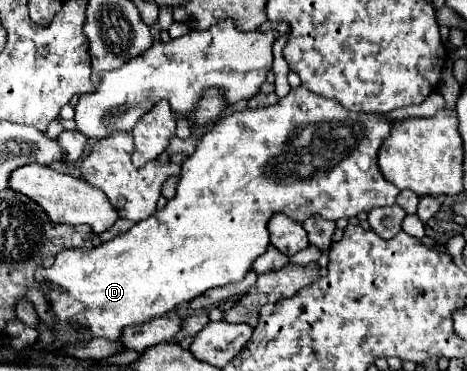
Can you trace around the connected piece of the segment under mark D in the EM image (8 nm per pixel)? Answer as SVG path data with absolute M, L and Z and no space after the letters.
M298 86L294 90L290 90L288 96L280 98L274 106L266 106L266 108L256 108L256 110L242 110L242 112L234 112L226 118L222 118L216 128L212 128L196 146L194 154L182 164L182 174L180 174L180 184L176 190L176 196L172 200L168 200L168 204L160 210L154 212L152 218L146 218L138 224L134 224L128 232L118 234L116 238L112 238L106 244L98 244L96 248L90 250L82 250L82 248L66 248L56 256L56 262L52 268L42 268L38 270L36 278L38 280L46 280L52 284L58 284L64 292L56 292L56 290L44 290L48 296L48 302L52 304L52 310L58 316L58 326L56 332L52 334L42 322L38 326L40 332L40 340L44 344L54 344L58 346L60 342L64 344L74 344L74 342L82 342L82 340L90 340L94 336L104 336L108 340L118 340L122 328L126 326L134 326L134 324L144 324L150 322L152 318L158 318L162 314L168 314L170 310L174 310L176 306L180 306L182 302L190 302L192 298L204 294L210 288L218 288L218 286L226 286L232 282L240 282L252 268L252 262L262 256L268 246L270 246L270 234L268 234L268 222L274 214L286 214L288 218L294 218L298 222L308 220L310 216L320 216L326 220L340 220L340 218L352 218L358 216L360 212L370 212L376 206L392 206L396 202L398 196L398 188L392 186L380 172L378 168L378 150L382 146L382 140L388 138L388 134L392 132L392 126L396 124L394 118L386 118L386 114L374 114L374 112L354 112L344 108L338 100L332 98L322 98L316 94L310 94L306 88Z

